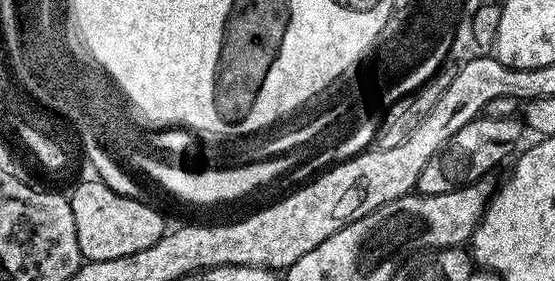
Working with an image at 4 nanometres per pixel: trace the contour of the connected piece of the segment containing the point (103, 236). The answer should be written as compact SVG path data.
M93 182L80 183L70 191L81 260L93 263L110 261L114 257L126 257L154 245L166 234L163 217L143 198L120 196L104 182Z

